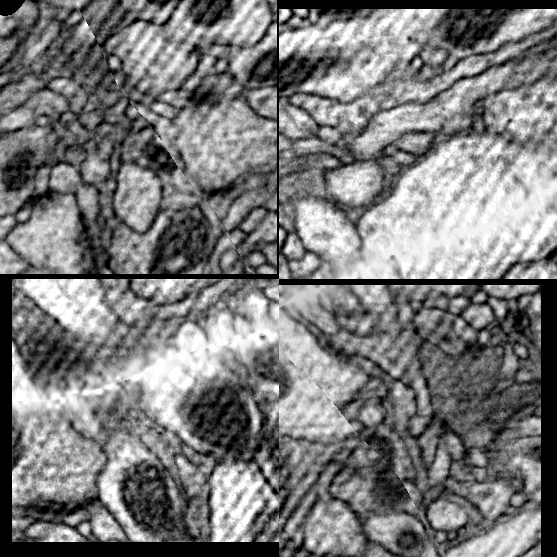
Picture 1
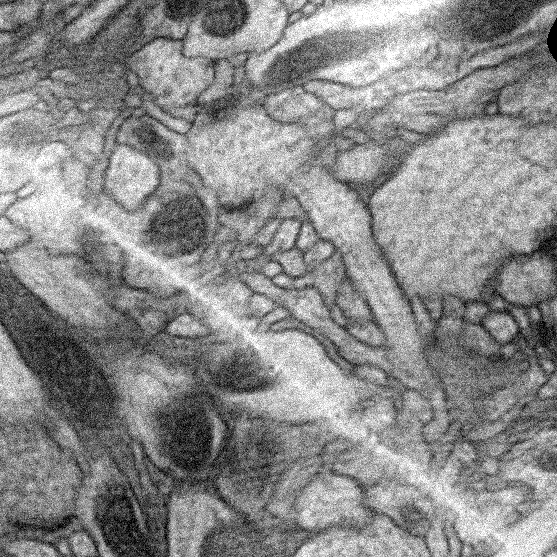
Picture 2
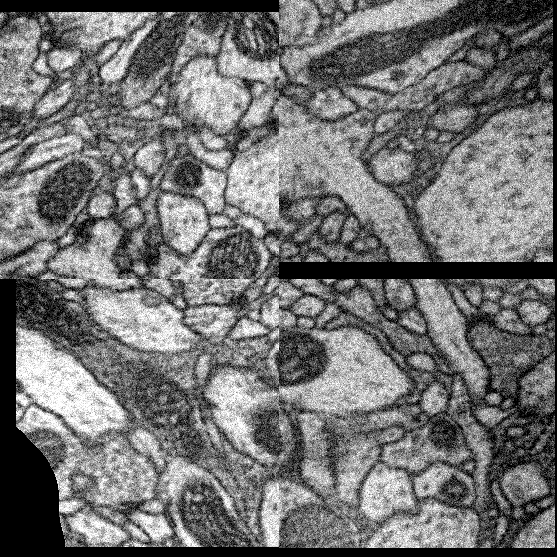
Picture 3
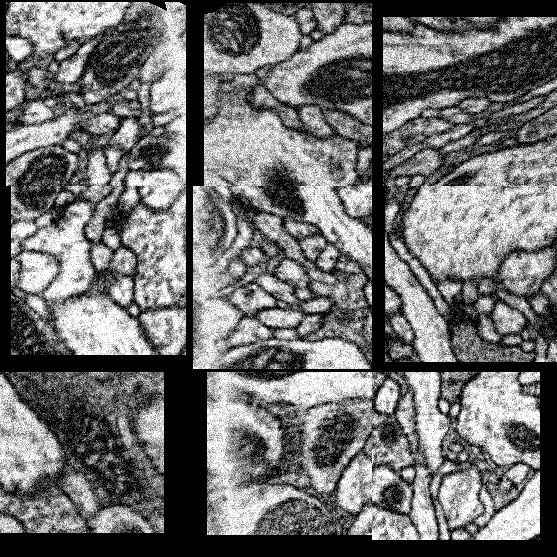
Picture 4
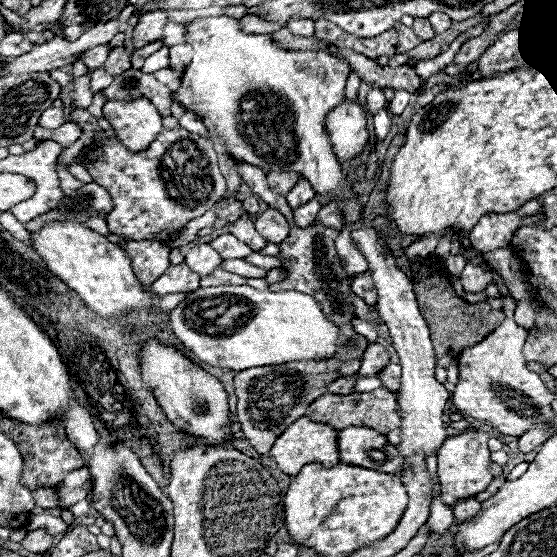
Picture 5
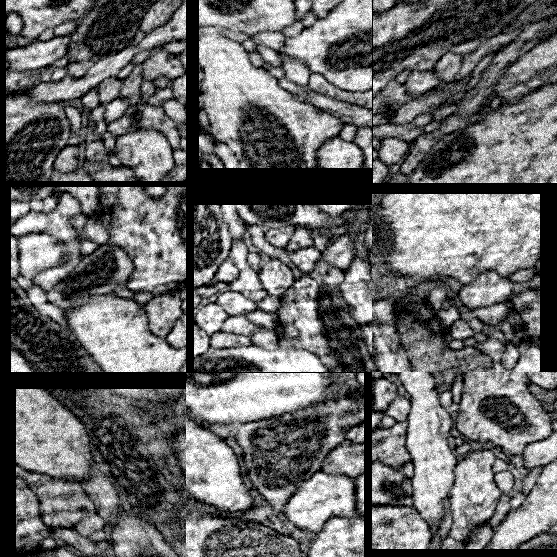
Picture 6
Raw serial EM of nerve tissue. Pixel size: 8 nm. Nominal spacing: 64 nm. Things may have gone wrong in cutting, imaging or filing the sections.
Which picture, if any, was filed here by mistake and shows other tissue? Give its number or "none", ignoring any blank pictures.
none

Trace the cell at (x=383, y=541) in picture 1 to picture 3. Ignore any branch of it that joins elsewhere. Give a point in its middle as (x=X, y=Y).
(x=434, y=482)

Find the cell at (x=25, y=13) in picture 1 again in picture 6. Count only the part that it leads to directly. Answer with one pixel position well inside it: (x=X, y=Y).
(x=15, y=26)

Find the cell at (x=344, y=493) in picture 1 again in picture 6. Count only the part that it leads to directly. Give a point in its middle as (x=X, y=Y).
(x=388, y=445)

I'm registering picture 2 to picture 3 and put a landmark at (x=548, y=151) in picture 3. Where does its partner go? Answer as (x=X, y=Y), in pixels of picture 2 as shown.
(x=506, y=155)

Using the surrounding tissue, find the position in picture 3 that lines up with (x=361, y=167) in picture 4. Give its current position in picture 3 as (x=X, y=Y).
(x=378, y=133)

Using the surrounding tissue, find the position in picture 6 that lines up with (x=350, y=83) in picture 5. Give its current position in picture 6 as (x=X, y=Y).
(x=347, y=130)

